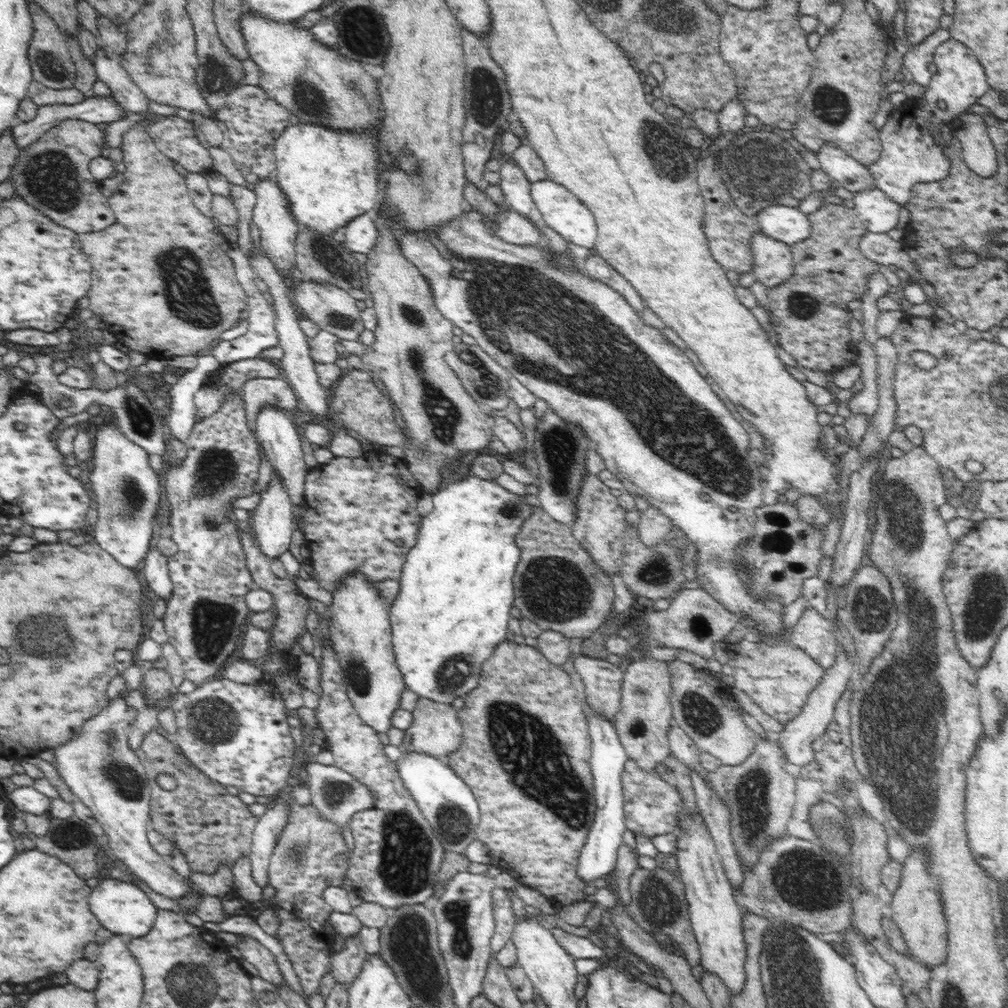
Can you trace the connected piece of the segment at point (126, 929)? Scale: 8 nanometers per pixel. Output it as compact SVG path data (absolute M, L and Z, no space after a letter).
M119 879L104 880L98 886L94 886L88 904L102 927L110 930L112 935L124 936L128 939L146 936L154 926L159 911L137 884Z

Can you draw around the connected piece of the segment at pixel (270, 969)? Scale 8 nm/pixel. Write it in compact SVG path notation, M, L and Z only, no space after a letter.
M242 935L237 936L239 936L239 944L236 947L242 953L242 957L258 969L260 977L280 989L285 980L275 957L254 938Z

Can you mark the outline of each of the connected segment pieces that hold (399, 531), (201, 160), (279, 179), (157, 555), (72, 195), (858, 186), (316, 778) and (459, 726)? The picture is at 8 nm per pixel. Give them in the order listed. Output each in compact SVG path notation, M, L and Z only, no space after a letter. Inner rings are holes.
M382 448L371 449L365 452L362 457L357 458L334 457L330 464L324 464L310 469L305 479L304 499L307 512L304 517L303 534L306 542L304 545L311 551L308 559L308 562L313 568L311 578L318 582L320 587L329 593L336 593L341 590L345 582L344 576L346 576L348 572L361 572L365 578L368 578L368 582L374 584L386 580L399 582L400 576L402 576L402 566L404 566L404 562L406 562L406 554L408 554L410 548L416 544L417 534L420 531L422 518L417 514L416 500L420 498L421 492L420 484L418 484L413 478L413 475L409 472L406 462L391 456ZM396 540L403 540L403 546L398 546Z
M177 115L161 116L156 122L148 130L160 153L181 164L188 172L200 173L213 166L209 149L198 141L191 122Z
M291 124L276 139L274 156L276 170L274 180L286 199L290 201L290 211L301 227L308 227L322 235L330 236L337 228L348 224L349 220L378 208L382 200L384 186L380 176L380 132L372 129L358 131L334 131L324 125Z
M155 540L142 560L144 578L154 593L162 598L171 598L173 592L172 580L168 570L168 557L156 547Z
M64 120L46 131L38 142L22 148L16 157L10 178L12 186L16 189L15 194L56 224L78 235L106 230L108 226L112 226L116 217L112 209L106 206L106 196L102 196L102 192L98 190L98 180L92 176L89 169L91 160L98 158L102 148L107 146L103 126L84 120Z
M825 142L815 153L821 169L852 193L876 187L869 167L852 158L844 149Z
M308 759L301 767L301 778L308 786L311 804L317 808L320 816L331 820L340 829L344 828L347 822L350 823L355 811L360 812L376 806L368 787L336 765L328 766Z
M420 697L412 713L412 727L405 732L405 738L398 748L407 752L426 753L439 759L446 759L459 748L463 740L463 724L458 719L458 710L451 703L439 703Z

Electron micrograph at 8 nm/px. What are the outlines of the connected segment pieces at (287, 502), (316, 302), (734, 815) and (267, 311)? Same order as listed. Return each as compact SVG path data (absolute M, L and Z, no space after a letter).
M278 475L274 476L274 480L268 484L268 488L264 492L259 493L258 508L251 512L247 528L251 531L253 538L259 544L258 547L262 549L264 555L271 559L278 559L280 554L289 551L292 533L296 529L292 512L294 503L292 503L288 490Z
M306 279L289 282L289 285L293 292L293 303L302 309L306 318L312 320L319 330L331 332L339 339L358 341L359 334L365 328L359 316L360 311L356 306L356 299L350 295L349 291L328 283L318 283Z
M670 727L668 740L671 754L691 771L697 772L707 782L730 811L731 838L735 851L747 868L754 868L760 854L770 840L787 836L786 824L796 804L796 776L784 771L788 759L773 734L757 739L754 752L738 766L720 765L716 770L707 771L699 761L700 750L693 740L680 729Z
M230 244L227 254L230 259L232 259L238 280L246 293L248 330L245 334L242 334L242 336L238 336L233 340L219 340L212 345L209 352L218 359L218 362L220 362L221 365L242 359L256 358L263 350L280 345L277 330L275 329L276 313L273 303L266 295L265 291L261 290L261 284L257 281L256 274L250 266L249 258L247 258L244 252L242 252L235 244Z

